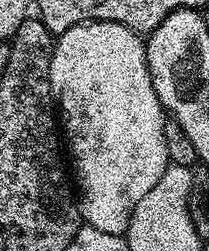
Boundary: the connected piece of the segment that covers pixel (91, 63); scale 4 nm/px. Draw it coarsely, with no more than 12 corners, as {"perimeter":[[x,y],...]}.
{"perimeter":[[56,35],[84,225],[124,235],[170,166],[142,35]]}

